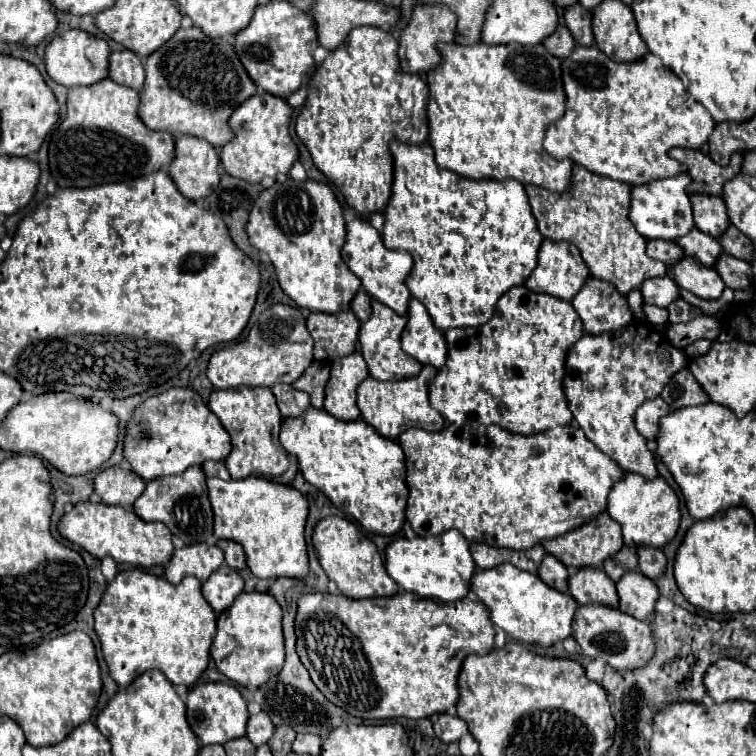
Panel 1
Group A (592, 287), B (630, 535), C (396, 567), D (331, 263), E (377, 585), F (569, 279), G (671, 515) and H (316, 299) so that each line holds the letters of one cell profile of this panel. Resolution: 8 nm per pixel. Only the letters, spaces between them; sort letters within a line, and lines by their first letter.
A
B G
C
D H
E
F

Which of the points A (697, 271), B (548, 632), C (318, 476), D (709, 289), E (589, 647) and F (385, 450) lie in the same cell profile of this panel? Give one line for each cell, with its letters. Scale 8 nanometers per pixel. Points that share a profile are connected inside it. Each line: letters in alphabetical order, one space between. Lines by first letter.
A D
B
C F
E

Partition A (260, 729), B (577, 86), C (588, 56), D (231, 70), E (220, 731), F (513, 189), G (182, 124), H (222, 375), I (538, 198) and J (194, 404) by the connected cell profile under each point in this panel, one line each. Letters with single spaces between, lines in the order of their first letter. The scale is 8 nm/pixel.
A
B C
D G
E
F
H
I
J

